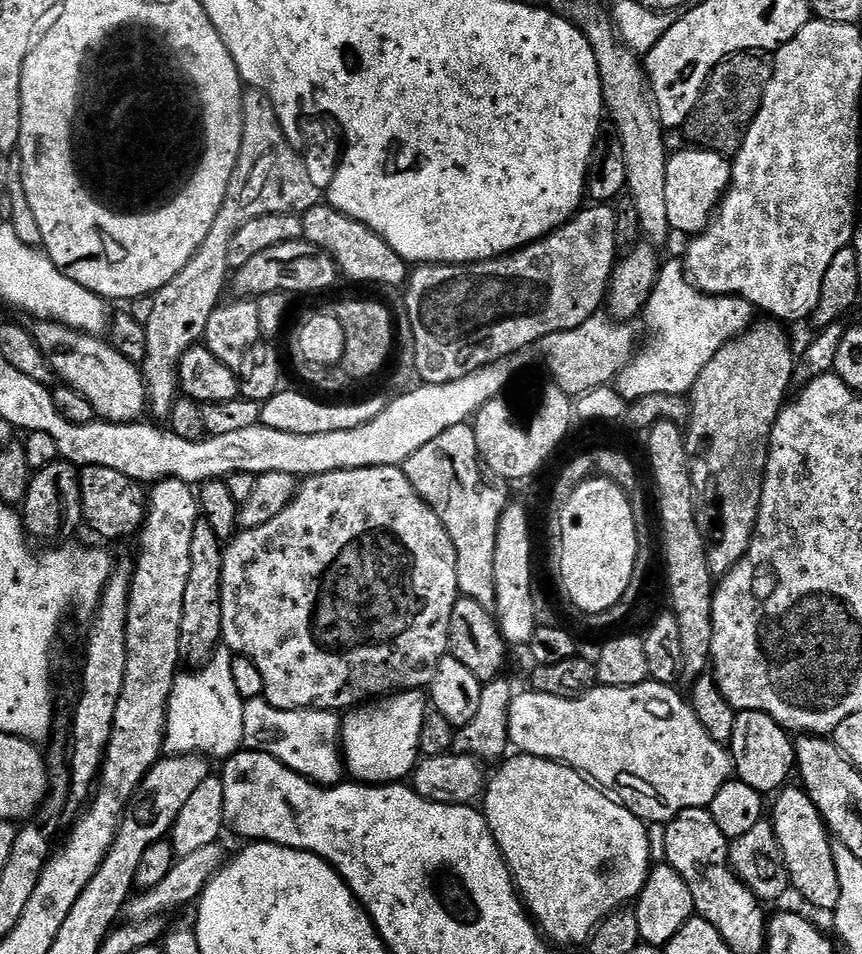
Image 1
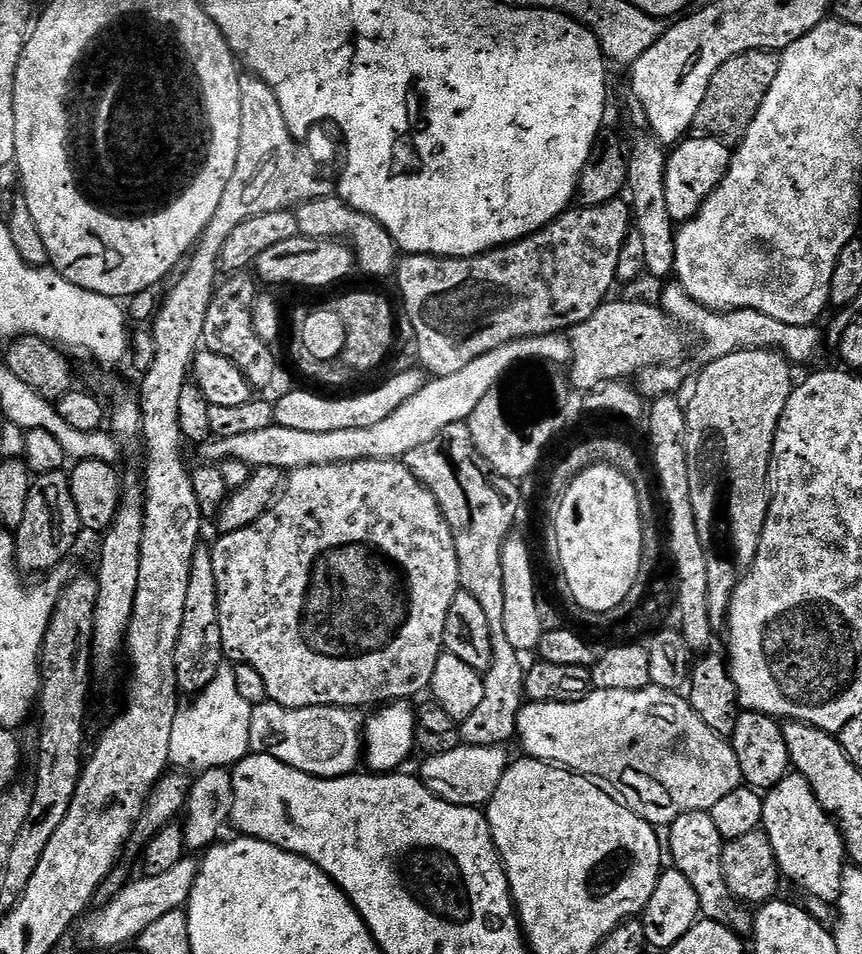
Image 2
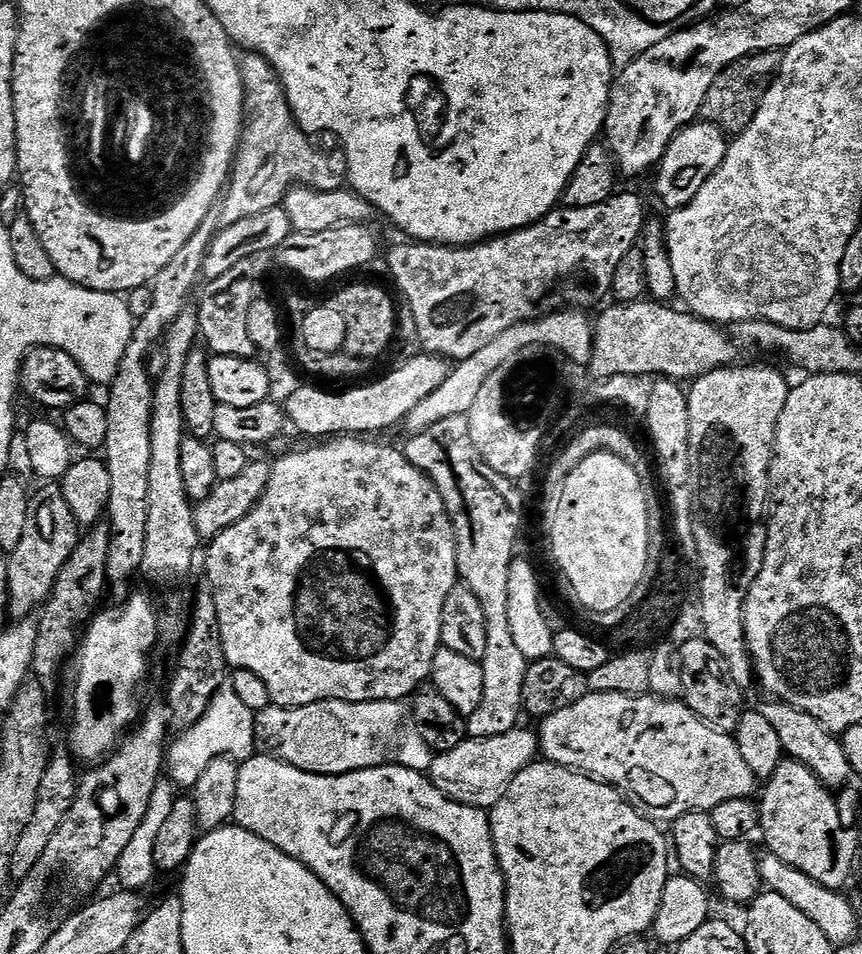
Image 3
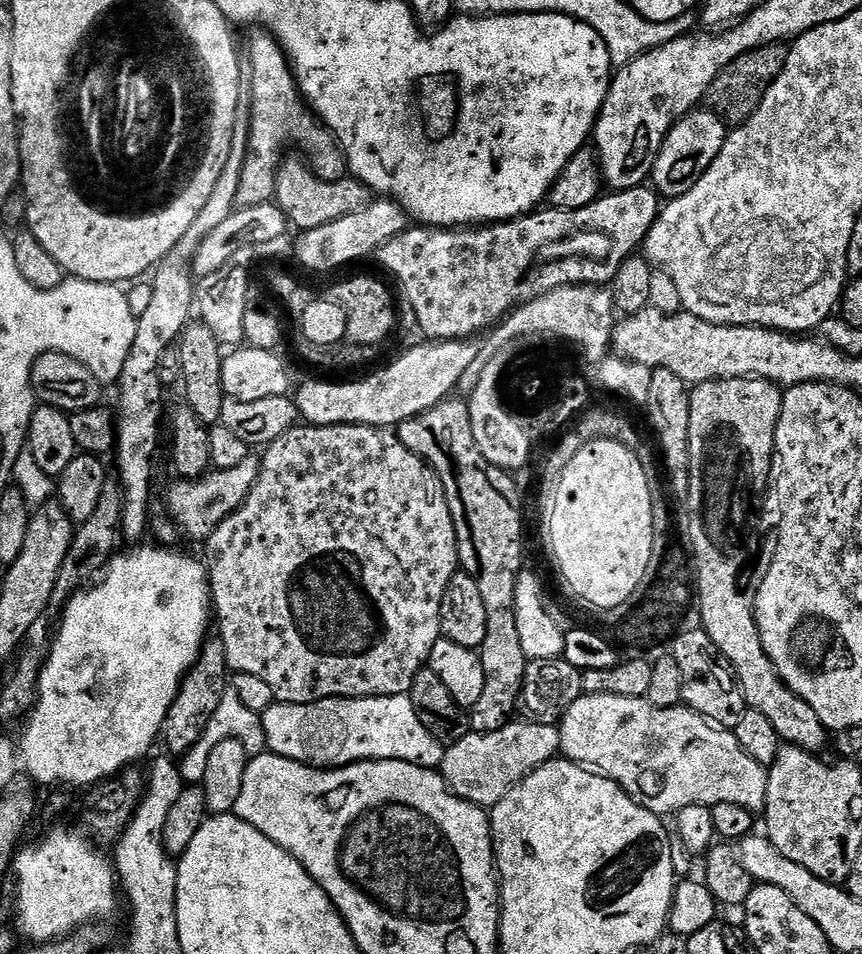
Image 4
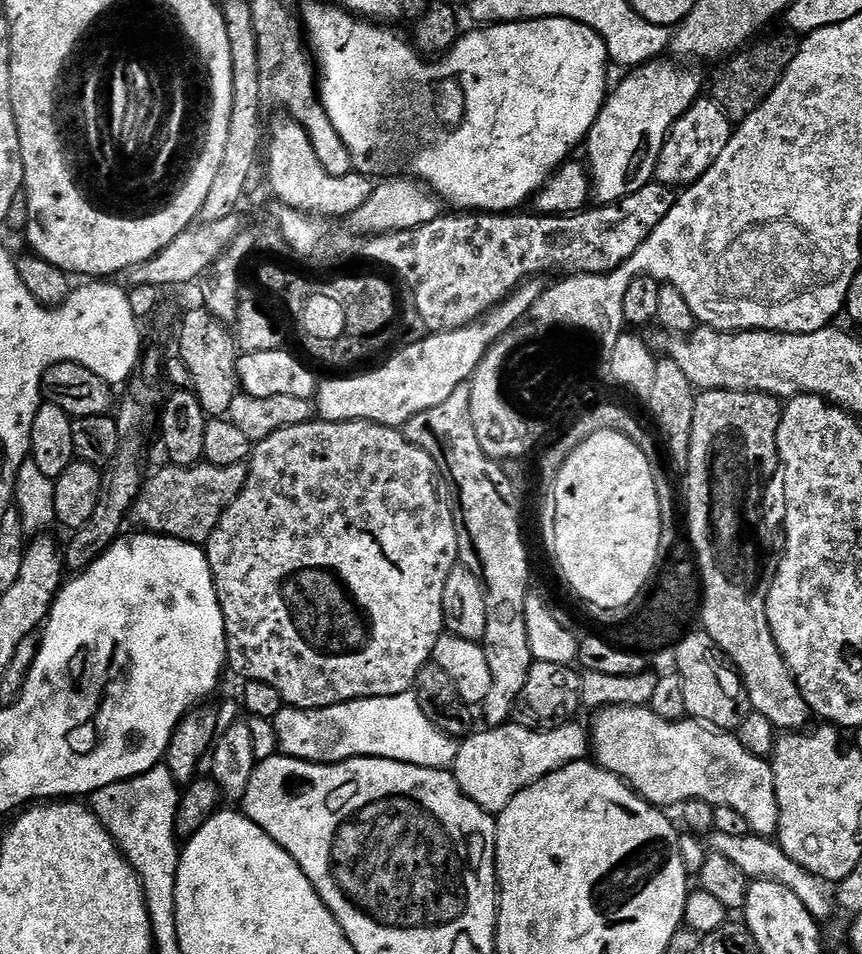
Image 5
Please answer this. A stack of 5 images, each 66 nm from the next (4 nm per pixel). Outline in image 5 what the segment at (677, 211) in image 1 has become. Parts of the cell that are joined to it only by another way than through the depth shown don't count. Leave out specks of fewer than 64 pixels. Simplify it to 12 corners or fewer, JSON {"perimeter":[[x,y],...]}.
{"perimeter":[[715,99],[668,131],[655,183],[697,184],[733,131]]}

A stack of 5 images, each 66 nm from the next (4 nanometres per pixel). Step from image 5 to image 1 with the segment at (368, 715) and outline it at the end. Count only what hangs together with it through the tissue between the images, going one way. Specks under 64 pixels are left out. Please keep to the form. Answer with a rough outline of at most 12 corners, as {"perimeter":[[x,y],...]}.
{"perimeter":[[244,705],[243,747],[314,784],[341,783],[341,717]]}

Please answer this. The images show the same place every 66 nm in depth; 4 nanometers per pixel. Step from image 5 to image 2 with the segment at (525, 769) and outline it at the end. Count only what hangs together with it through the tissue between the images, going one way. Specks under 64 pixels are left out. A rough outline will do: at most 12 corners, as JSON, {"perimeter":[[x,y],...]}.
{"perimeter":[[464,742],[418,776],[438,798],[487,805],[510,763],[504,746]]}

